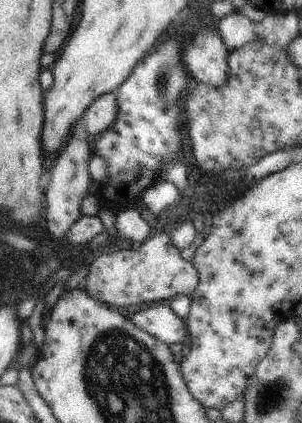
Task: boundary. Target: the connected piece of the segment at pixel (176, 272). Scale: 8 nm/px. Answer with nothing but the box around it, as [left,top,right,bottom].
[85,236,198,307]

